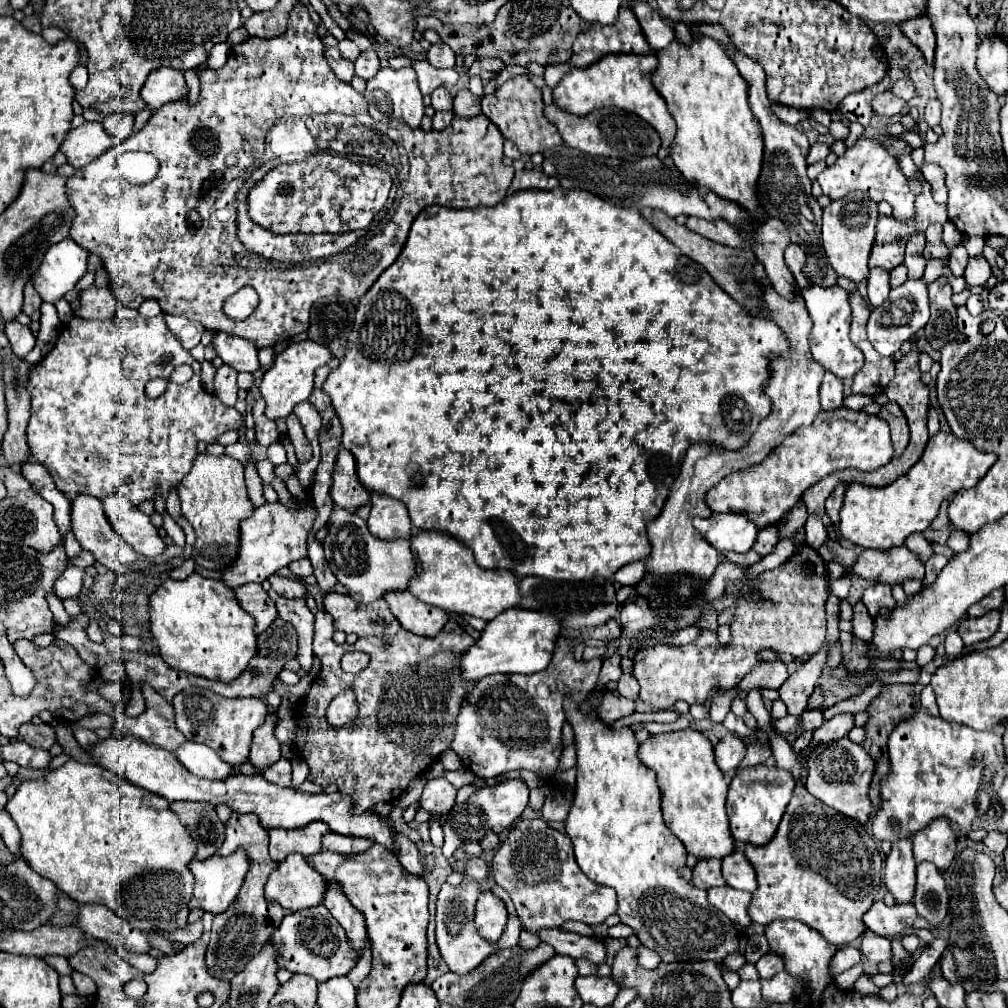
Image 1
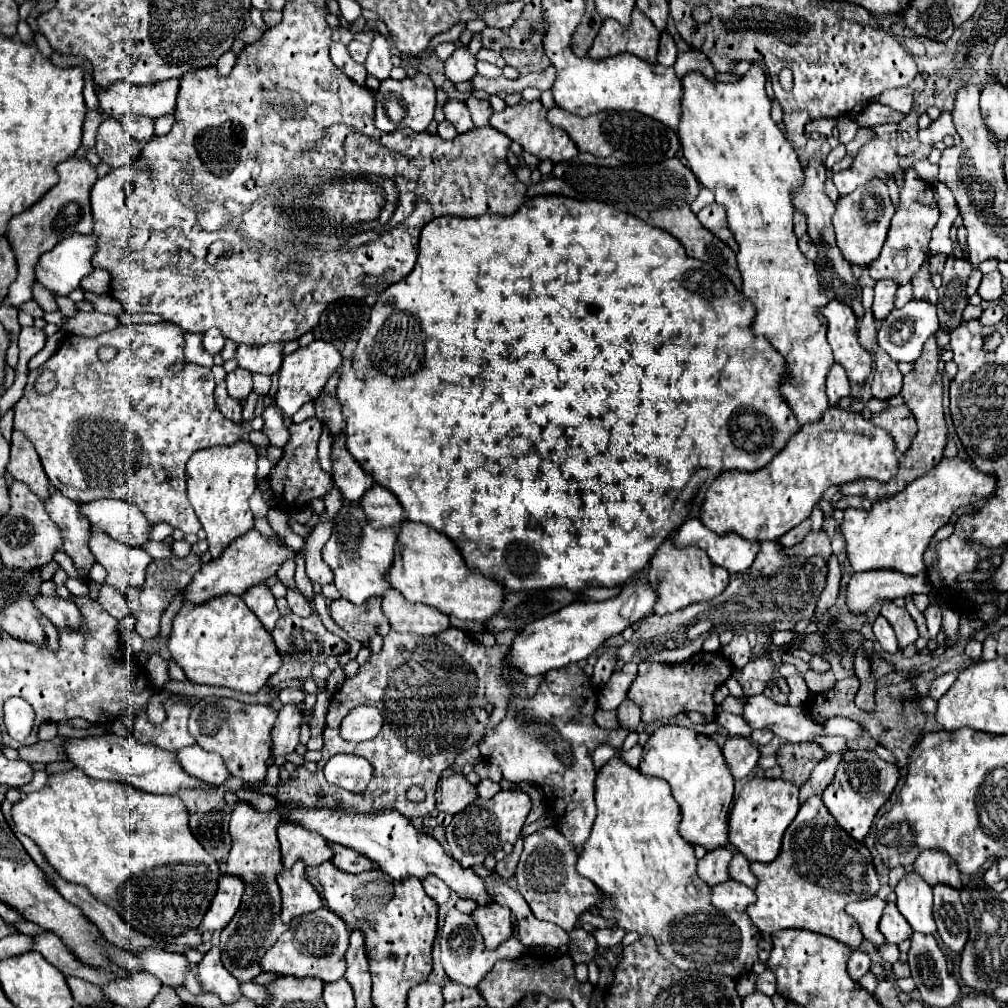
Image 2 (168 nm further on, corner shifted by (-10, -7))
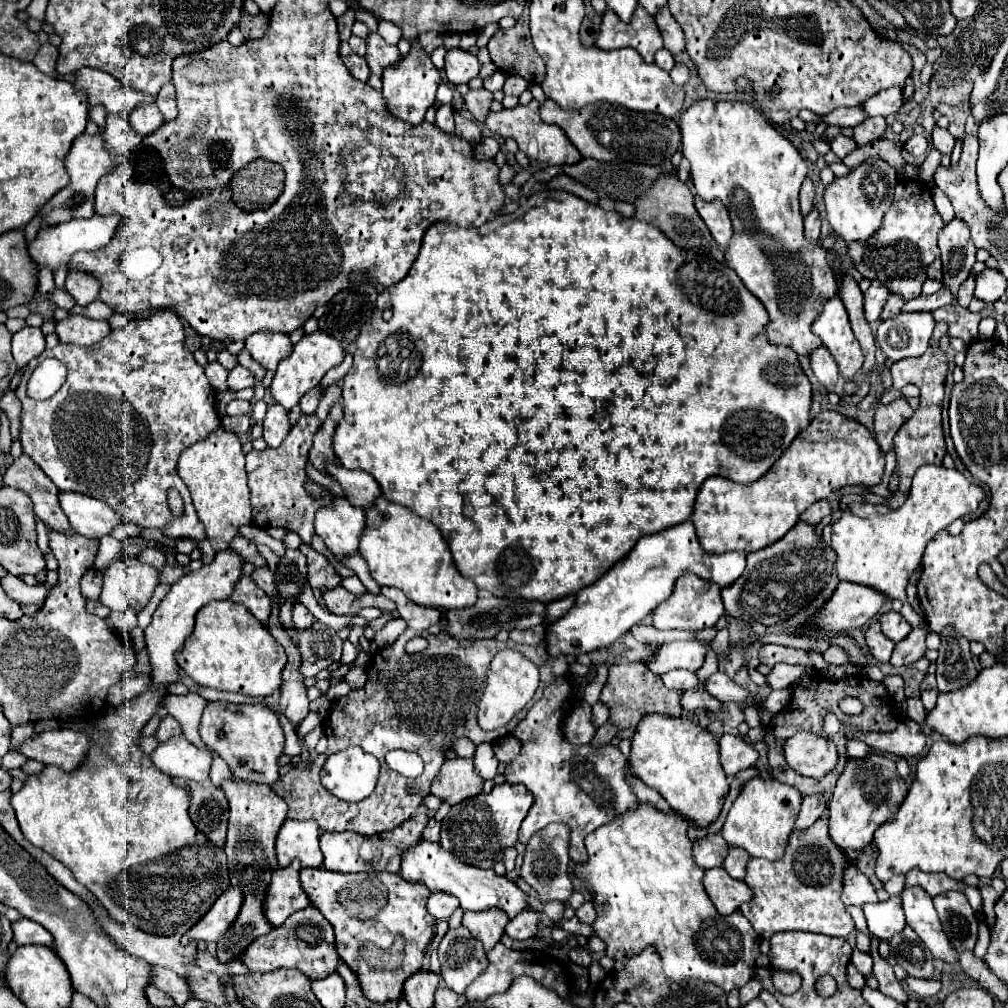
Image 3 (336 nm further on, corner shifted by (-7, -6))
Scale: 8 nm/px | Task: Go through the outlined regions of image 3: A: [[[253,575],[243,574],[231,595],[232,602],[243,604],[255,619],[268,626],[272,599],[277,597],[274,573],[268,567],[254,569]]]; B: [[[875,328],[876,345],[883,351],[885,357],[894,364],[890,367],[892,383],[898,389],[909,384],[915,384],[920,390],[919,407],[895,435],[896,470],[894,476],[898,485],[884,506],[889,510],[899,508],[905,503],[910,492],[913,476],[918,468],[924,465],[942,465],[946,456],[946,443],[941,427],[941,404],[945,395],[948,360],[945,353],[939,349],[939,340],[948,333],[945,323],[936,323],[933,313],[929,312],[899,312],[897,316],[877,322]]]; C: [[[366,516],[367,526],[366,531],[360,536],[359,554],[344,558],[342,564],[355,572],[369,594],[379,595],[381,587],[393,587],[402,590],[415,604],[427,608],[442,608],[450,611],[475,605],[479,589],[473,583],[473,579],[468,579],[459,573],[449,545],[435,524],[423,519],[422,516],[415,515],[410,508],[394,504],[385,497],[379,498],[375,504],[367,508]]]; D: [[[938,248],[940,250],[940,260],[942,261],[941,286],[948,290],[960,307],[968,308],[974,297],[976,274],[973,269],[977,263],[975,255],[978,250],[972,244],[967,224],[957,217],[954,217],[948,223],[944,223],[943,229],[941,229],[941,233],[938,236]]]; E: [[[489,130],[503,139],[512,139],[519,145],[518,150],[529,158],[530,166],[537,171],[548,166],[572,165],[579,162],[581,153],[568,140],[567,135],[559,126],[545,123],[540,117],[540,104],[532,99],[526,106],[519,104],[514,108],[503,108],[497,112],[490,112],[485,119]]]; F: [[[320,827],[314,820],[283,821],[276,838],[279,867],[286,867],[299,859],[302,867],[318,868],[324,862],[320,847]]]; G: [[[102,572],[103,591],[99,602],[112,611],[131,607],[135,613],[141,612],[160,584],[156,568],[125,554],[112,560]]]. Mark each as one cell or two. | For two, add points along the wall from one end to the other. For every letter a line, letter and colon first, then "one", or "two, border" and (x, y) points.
A: two, border (252, 575), (252, 579), (271, 599)
B: two, border (936, 323), (930, 335), (928, 345), (921, 355), (906, 357), (894, 362)
C: two, border (359, 553), (365, 561), (370, 575), (381, 586)
D: two, border (973, 272), (958, 287), (957, 301)
E: one
F: one
G: one

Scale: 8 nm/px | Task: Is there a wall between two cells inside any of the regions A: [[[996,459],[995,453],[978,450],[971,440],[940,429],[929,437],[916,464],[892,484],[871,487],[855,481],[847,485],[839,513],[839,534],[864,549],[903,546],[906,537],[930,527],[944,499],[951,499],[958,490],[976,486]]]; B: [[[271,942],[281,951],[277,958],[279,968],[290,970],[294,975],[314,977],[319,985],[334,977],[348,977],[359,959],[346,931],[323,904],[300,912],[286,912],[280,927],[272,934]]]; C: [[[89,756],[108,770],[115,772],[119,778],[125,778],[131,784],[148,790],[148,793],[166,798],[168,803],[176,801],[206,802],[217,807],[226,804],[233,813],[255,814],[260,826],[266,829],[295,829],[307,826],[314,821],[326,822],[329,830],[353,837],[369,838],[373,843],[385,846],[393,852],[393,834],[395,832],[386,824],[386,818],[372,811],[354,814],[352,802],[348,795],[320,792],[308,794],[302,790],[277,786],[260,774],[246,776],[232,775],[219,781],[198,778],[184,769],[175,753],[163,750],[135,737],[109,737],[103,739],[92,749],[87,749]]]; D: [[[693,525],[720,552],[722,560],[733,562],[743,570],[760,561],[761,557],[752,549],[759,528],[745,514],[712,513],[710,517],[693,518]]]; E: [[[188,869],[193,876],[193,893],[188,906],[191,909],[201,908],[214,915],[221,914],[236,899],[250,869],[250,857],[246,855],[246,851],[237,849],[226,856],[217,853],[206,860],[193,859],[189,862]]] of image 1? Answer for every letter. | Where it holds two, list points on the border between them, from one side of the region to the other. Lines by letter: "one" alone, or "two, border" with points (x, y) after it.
A: one
B: one
C: one
D: two, border (751, 549), (745, 552), (732, 550), (722, 550), (720, 552)
E: one

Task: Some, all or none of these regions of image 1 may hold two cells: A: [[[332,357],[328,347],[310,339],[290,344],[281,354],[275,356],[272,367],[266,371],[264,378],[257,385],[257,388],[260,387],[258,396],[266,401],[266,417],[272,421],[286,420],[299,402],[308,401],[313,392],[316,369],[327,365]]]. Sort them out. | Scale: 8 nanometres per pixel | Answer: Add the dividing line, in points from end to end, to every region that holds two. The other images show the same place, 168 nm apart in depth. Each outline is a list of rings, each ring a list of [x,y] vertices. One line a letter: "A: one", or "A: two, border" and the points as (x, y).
A: one

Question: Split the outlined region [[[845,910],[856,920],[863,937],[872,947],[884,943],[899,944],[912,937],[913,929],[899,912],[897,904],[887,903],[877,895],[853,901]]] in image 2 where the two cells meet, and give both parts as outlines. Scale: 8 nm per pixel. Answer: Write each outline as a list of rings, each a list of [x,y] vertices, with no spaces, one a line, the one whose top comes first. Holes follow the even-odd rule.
[[[873,895],[869,898],[853,901],[845,908],[846,913],[856,920],[863,937],[872,947],[887,943],[885,937],[878,930],[878,923],[885,907],[886,901],[877,895]]]
[[[886,902],[886,907],[878,923],[878,930],[890,944],[899,944],[910,939],[913,934],[913,929],[899,912],[897,904],[892,902]]]

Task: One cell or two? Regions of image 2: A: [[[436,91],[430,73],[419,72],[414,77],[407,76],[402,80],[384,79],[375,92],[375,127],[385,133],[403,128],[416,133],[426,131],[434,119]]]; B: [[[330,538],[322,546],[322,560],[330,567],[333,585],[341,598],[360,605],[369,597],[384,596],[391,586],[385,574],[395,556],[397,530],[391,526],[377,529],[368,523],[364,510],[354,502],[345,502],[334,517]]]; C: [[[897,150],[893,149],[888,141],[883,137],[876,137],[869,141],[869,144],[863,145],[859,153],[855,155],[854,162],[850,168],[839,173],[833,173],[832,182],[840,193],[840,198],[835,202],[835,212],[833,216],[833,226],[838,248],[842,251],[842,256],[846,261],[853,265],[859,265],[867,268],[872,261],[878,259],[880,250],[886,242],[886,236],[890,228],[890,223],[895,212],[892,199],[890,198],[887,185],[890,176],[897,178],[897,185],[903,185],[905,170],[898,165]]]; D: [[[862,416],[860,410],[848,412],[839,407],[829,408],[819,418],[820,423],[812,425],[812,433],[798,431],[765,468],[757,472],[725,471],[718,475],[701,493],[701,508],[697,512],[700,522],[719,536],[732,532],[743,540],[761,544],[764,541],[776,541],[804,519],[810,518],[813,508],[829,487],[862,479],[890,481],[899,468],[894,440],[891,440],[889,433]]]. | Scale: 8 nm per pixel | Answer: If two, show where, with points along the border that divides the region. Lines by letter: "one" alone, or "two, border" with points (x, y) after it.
A: one
B: one
C: two, border (884, 183), (878, 177), (871, 177), (864, 184), (841, 196)
D: one

